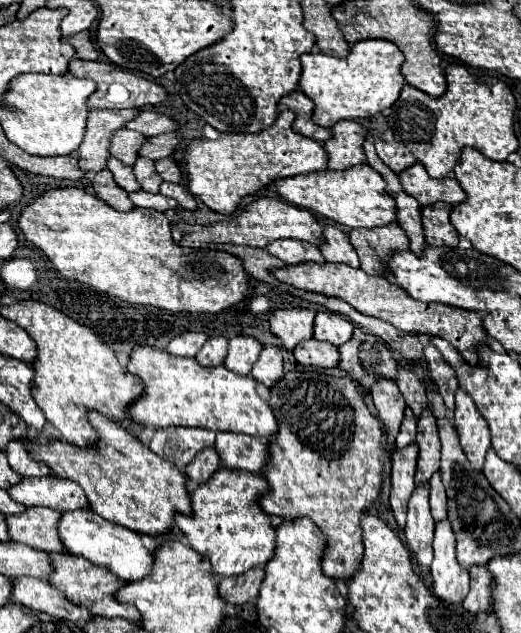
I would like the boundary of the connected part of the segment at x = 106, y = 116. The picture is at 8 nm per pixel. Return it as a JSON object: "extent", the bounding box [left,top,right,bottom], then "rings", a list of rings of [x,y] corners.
{"extent":[76,109,136,173],"rings":[[[98,109],[90,111],[84,131],[84,141],[76,149],[78,155],[78,167],[84,173],[98,173],[106,167],[108,153],[108,141],[110,135],[124,127],[132,117],[136,115],[136,109]]]}

